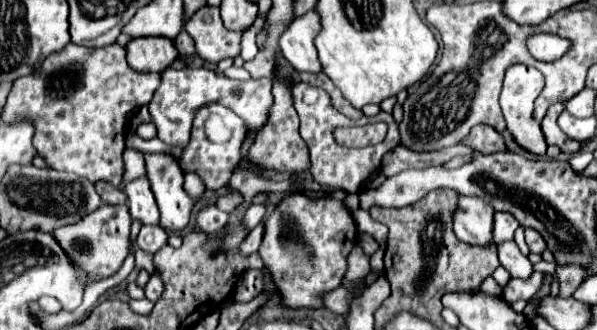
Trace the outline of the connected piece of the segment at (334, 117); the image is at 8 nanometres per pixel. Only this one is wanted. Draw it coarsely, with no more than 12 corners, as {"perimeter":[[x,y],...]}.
{"perimeter":[[292,88],[310,174],[322,186],[358,192],[382,156],[400,144],[392,114],[384,142],[348,148],[334,140],[342,114],[322,88]]}

